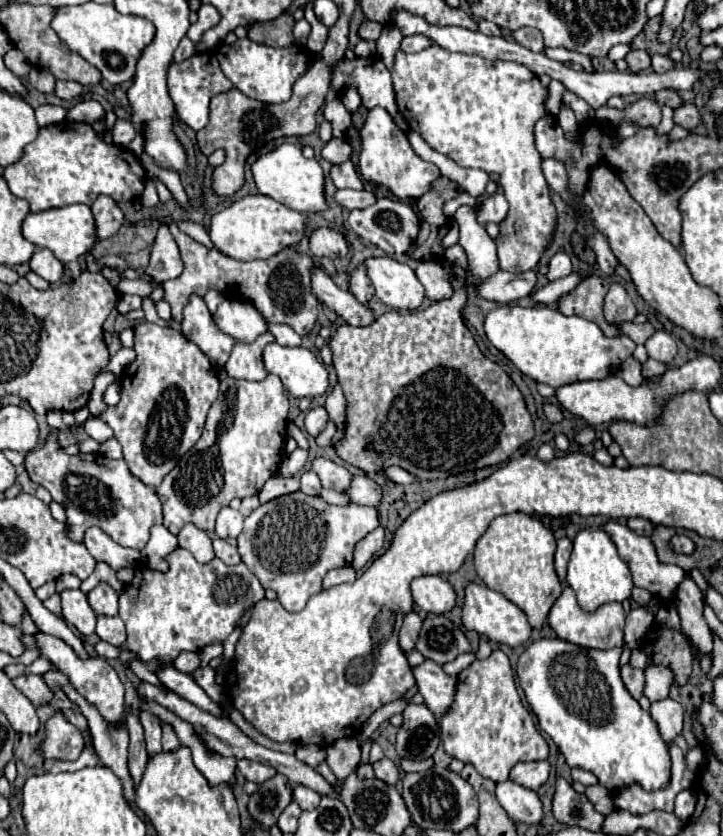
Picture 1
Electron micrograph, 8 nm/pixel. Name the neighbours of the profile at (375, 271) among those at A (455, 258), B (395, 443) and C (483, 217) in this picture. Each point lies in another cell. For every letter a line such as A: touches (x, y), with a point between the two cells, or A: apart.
A: apart
B: touches (405, 310)
C: apart

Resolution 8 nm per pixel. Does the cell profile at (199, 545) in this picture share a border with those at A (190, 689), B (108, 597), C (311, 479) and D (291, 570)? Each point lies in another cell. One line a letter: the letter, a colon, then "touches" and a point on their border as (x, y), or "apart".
A: apart
B: apart
C: apart
D: apart

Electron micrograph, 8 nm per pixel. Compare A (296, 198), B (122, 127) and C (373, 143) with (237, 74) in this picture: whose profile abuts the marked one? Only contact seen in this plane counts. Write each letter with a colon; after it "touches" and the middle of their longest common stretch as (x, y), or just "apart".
A: apart
B: apart
C: apart

